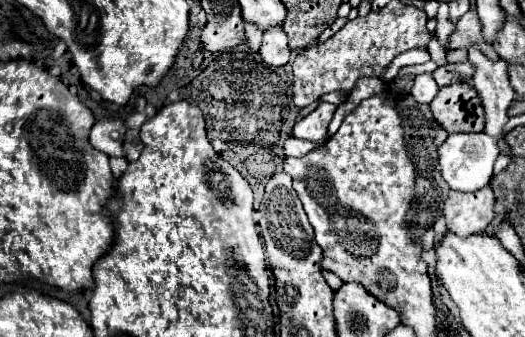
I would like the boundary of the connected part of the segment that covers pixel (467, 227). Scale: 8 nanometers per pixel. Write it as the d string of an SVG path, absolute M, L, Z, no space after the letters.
M489 186L477 190L475 194L451 190L443 208L447 230L457 236L481 234L493 220L493 202L495 198Z

